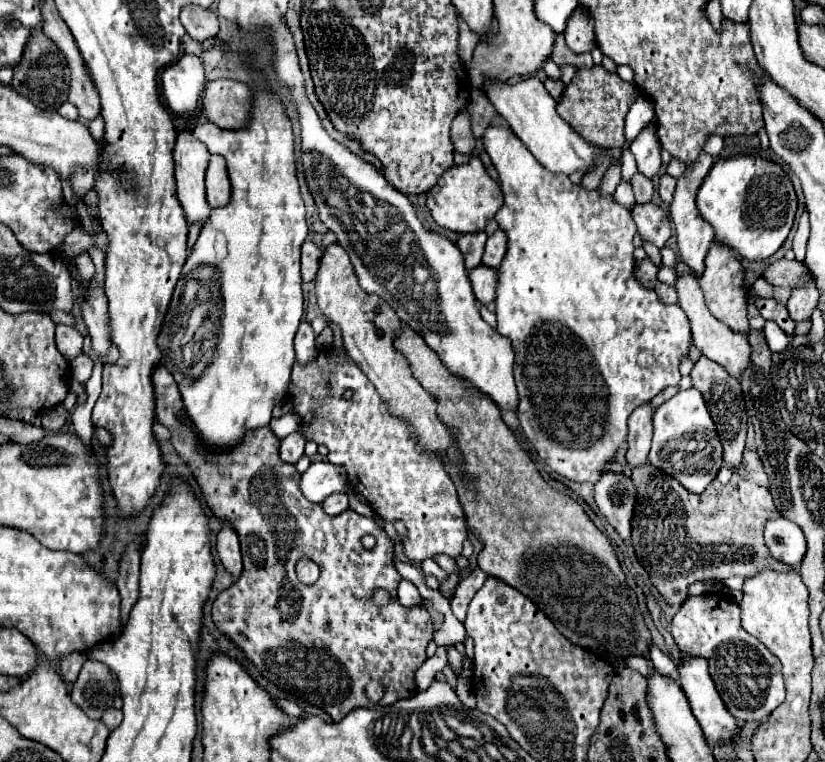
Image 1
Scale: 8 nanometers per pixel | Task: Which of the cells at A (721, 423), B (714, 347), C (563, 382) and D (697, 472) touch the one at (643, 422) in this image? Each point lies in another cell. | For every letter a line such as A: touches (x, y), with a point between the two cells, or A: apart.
A: apart
B: apart
C: touches (629, 417)
D: touches (651, 435)

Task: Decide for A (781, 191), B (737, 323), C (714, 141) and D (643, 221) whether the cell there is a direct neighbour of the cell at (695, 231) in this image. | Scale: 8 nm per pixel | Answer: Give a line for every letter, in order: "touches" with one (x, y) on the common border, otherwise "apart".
A: touches (697, 205)
B: touches (705, 257)
C: touches (709, 154)
D: touches (670, 221)

